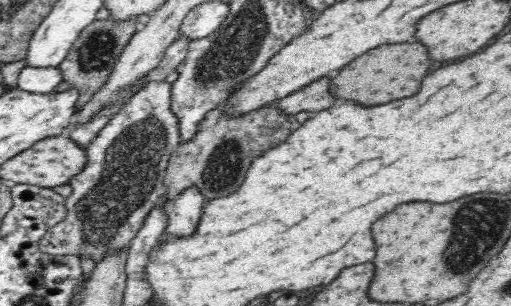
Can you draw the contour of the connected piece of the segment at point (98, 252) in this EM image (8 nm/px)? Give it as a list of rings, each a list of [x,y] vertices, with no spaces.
[[[151,81],[137,92],[125,106],[116,112],[97,132],[97,136],[85,146],[87,166],[79,172],[70,185],[72,194],[67,197],[67,218],[46,232],[40,240],[42,251],[49,254],[94,254],[95,262],[109,247],[127,247],[142,227],[146,214],[163,196],[165,176],[171,154],[180,144],[178,120],[170,111],[170,85]]]

